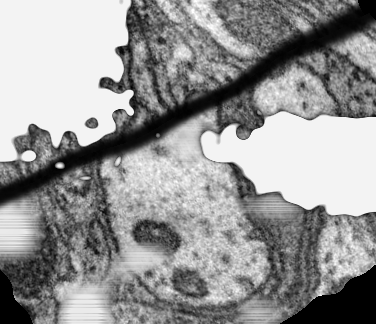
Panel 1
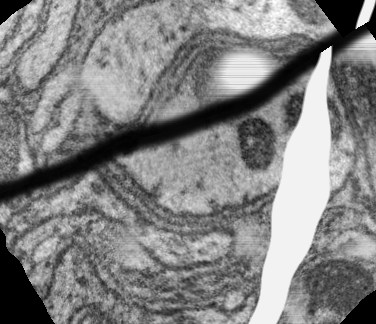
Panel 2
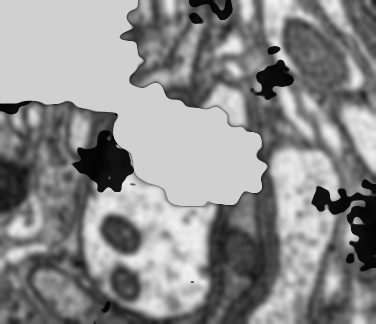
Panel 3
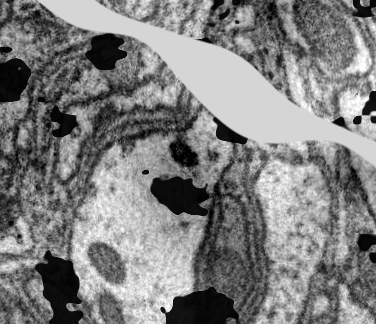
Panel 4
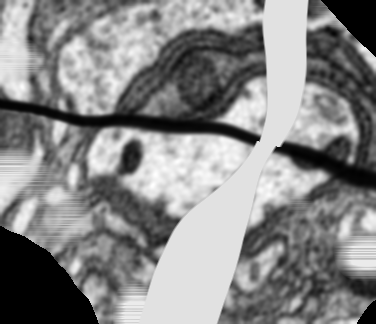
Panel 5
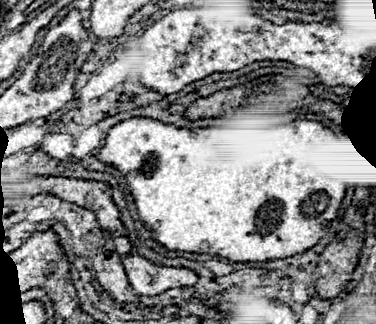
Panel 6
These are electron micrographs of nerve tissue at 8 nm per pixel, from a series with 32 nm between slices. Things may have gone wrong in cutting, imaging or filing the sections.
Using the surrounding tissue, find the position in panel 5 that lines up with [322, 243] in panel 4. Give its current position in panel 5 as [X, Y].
[104, 17]

